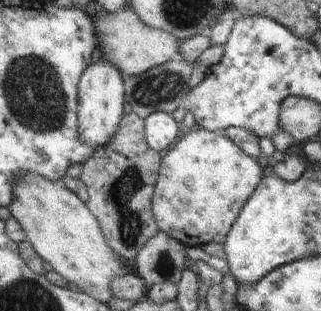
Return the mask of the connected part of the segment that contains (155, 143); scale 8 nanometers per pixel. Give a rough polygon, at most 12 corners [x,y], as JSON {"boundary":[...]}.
{"boundary":[[151,113],[146,141],[156,151],[177,143],[179,126],[169,113]]}

